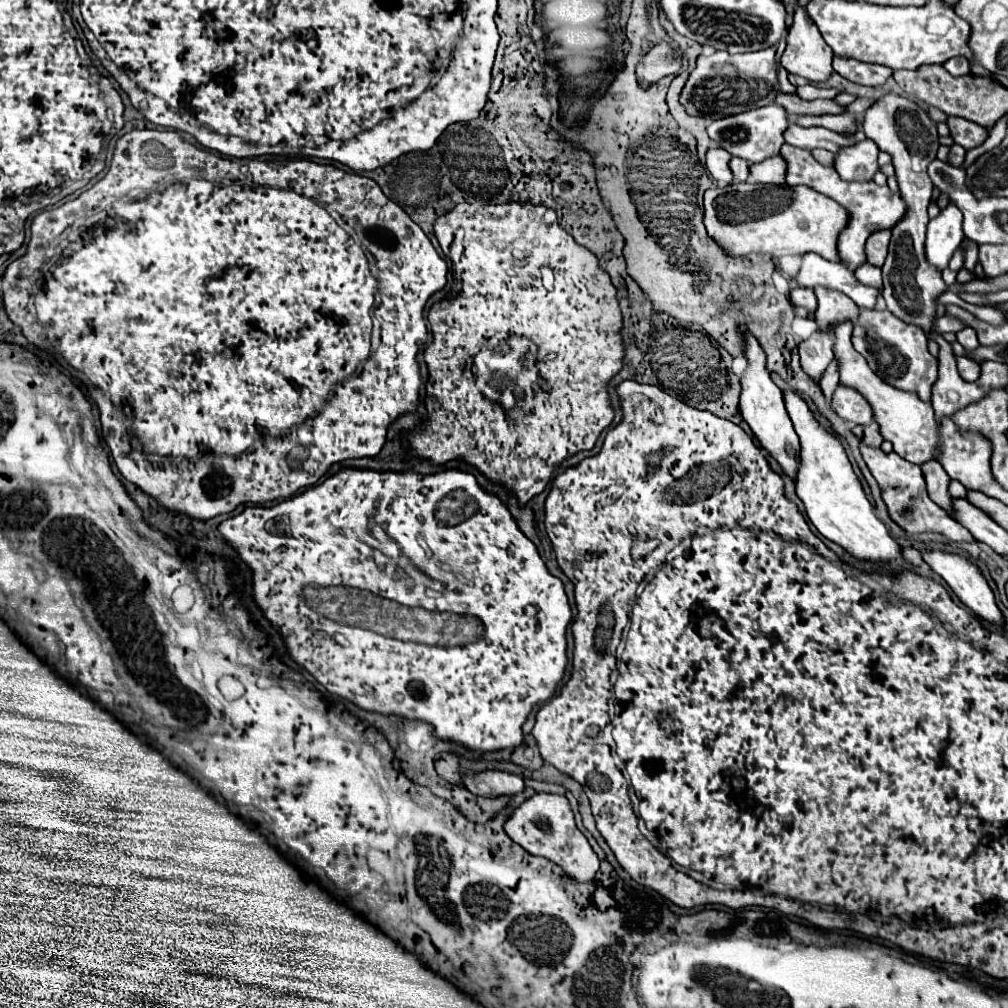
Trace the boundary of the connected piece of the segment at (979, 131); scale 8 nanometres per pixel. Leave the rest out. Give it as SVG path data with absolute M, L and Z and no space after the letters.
M950 117L948 127L950 127L950 135L952 135L954 143L962 145L964 149L974 149L974 147L982 145L990 135L988 127L976 125L976 123L972 123L968 119L960 119L960 117Z

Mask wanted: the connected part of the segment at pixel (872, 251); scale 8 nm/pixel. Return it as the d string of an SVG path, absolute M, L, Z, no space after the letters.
M880 229L880 231L876 231L868 237L868 243L866 243L868 263L872 263L872 265L882 265L884 263L884 257L888 253L890 237L892 237L890 229Z

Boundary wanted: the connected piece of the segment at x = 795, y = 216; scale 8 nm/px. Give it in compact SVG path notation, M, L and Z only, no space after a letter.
M730 183L704 193L704 225L708 235L720 243L724 253L732 253L732 257L748 253L782 257L812 251L828 261L838 261L836 239L846 221L848 213L844 207L806 185Z

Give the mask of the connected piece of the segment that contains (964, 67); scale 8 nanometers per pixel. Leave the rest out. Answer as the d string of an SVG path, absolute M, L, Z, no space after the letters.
M954 57L954 59L948 59L944 63L944 69L952 75L952 77L964 77L970 73L970 61L966 57Z

